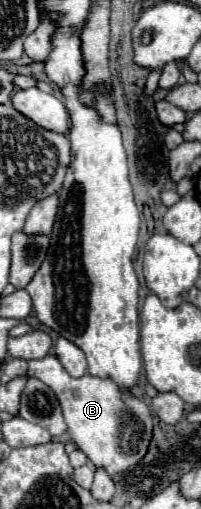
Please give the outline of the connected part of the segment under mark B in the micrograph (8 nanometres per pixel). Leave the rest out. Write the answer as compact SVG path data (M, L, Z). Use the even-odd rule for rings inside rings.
M53 355L29 361L27 377L35 377L53 389L63 409L67 433L71 435L75 445L89 457L89 461L95 467L103 467L113 481L119 481L123 477L123 471L143 461L153 437L151 411L143 401L139 401L131 393L121 393L111 379L99 379L93 375L85 375L79 379L69 377L61 361Z

